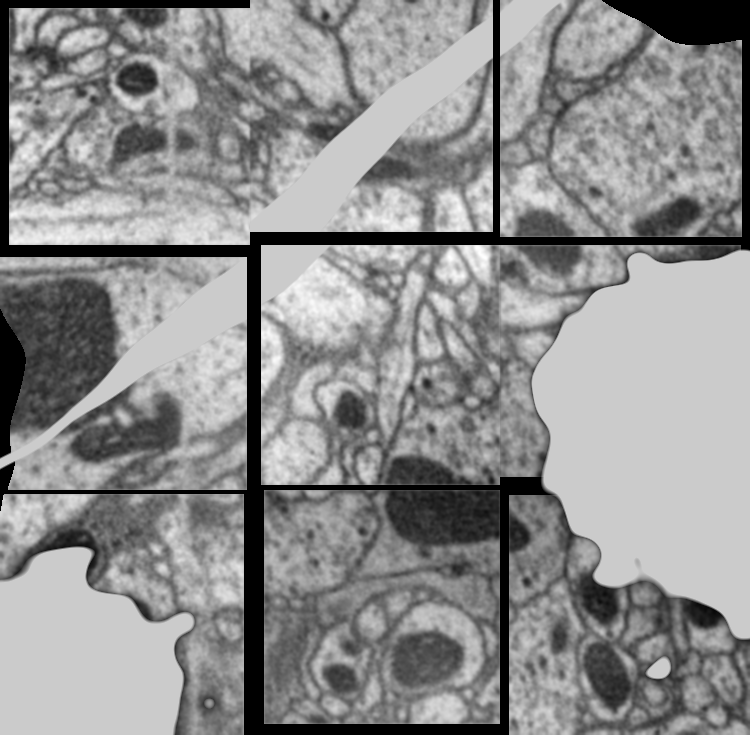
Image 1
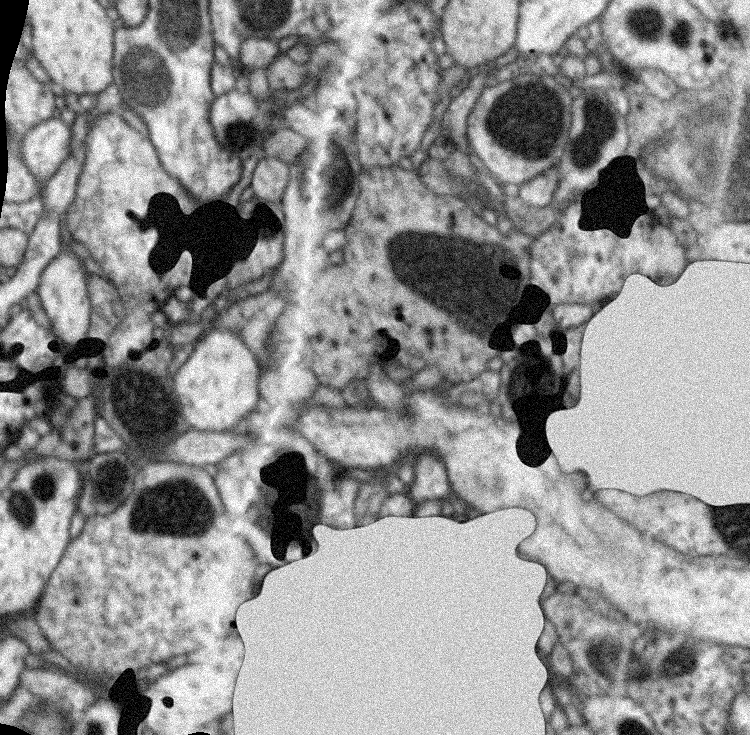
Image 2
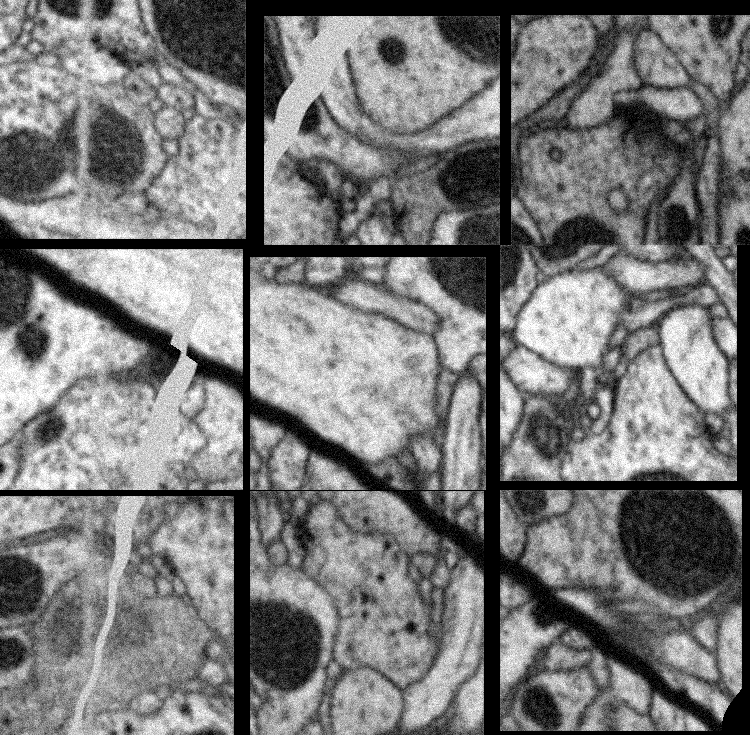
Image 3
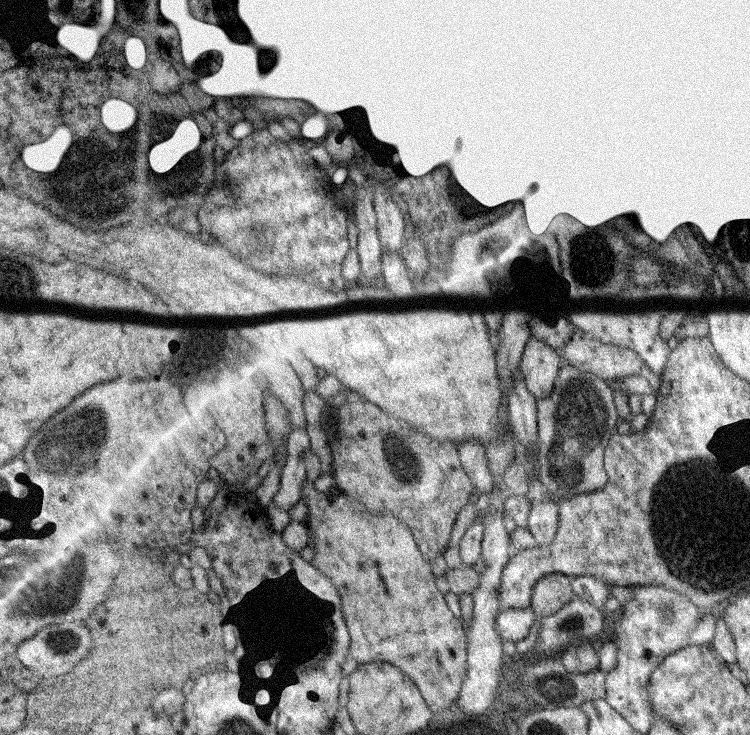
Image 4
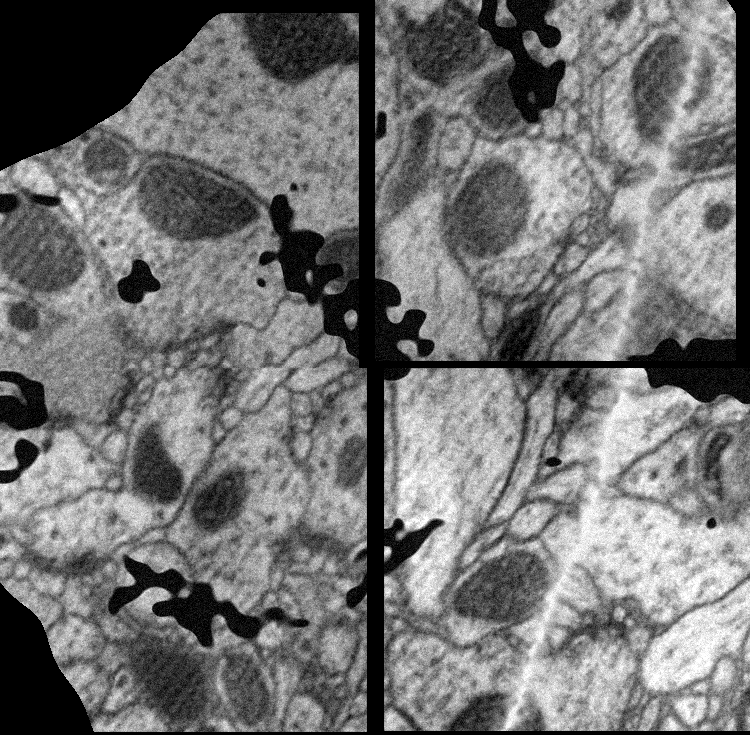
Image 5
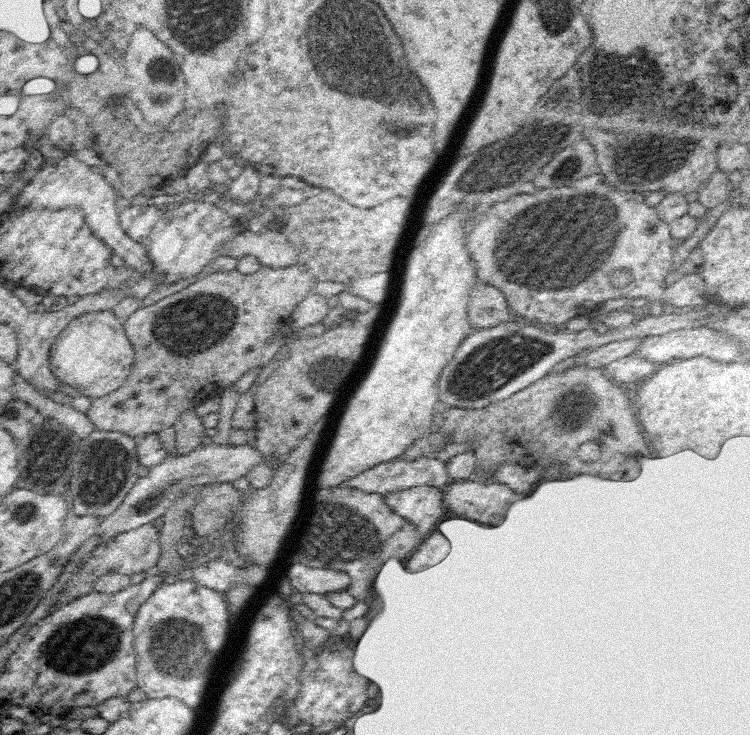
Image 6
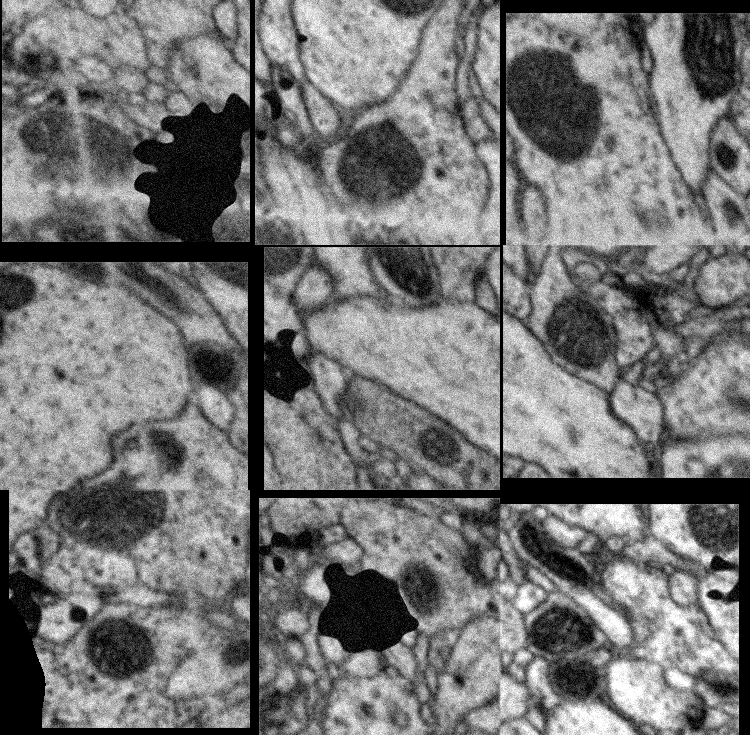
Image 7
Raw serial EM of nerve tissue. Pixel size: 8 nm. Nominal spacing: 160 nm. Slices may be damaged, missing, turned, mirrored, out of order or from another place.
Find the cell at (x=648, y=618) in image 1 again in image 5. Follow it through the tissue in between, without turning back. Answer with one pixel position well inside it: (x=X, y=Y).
(x=337, y=645)

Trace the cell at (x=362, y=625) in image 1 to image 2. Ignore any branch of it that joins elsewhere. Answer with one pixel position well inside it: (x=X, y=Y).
(x=535, y=192)

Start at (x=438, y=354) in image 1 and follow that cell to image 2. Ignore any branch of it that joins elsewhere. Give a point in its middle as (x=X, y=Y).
(x=428, y=482)

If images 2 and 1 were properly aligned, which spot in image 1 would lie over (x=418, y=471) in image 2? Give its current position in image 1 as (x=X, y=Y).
(x=441, y=304)

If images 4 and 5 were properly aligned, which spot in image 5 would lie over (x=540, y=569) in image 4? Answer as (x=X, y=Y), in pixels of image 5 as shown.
(x=346, y=640)

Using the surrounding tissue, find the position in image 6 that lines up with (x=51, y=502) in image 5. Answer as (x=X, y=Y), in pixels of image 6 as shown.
(x=55, y=223)

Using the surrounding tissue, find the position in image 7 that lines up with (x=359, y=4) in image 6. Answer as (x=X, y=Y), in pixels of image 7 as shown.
(x=66, y=501)

